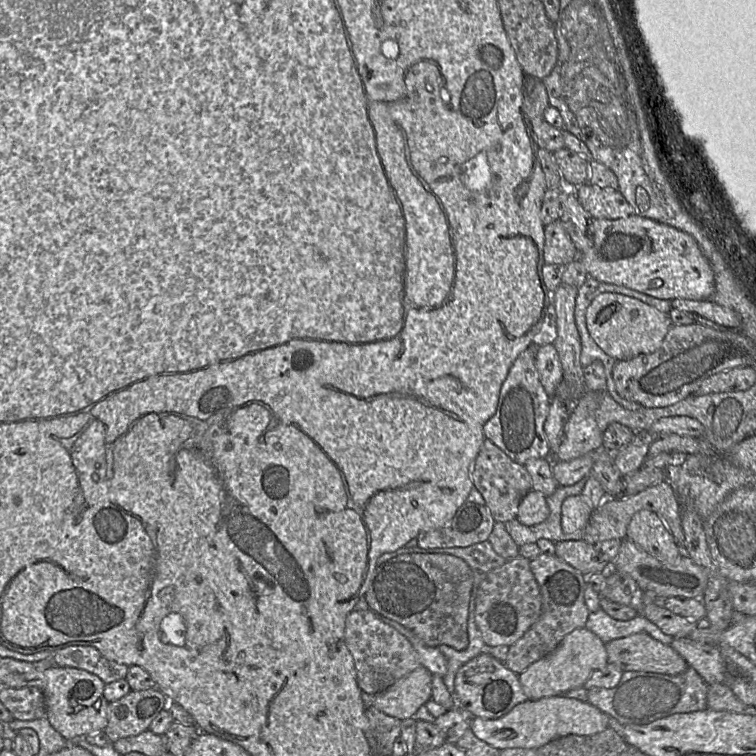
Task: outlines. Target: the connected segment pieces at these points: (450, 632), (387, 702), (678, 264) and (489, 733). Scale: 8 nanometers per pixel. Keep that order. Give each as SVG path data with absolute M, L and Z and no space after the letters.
M402 547L379 556L374 578L364 598L369 609L398 622L430 647L447 645L458 651L468 645L467 615L473 574L460 558L427 553L428 549Z
M420 665L374 695L373 705L399 720L413 718L419 707L431 699L431 680L432 674Z
M634 211L616 219L590 218L590 232L593 238L592 246L587 251L578 254L589 276L662 299L681 296L691 299L711 299L715 290L713 271L697 242L688 233Z
M557 695L524 701L498 719L472 717L470 729L480 740L502 750L537 748L567 735L595 735L604 731L608 726L609 716L589 702Z

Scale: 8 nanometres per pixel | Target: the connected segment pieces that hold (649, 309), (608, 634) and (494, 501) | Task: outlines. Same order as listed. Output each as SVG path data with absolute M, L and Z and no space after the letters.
M617 292L597 295L587 307L586 324L593 340L615 360L625 360L657 350L664 339L671 319L655 307L636 297Z
M601 608L589 613L585 628L597 635L605 644L635 633L647 633L666 645L670 645L674 638L663 633L658 626L641 614L630 620L619 621L609 616Z
M485 438L472 467L472 482L485 500L495 522L506 523L516 519L523 497L532 490L532 479L526 468L513 461L491 440Z

